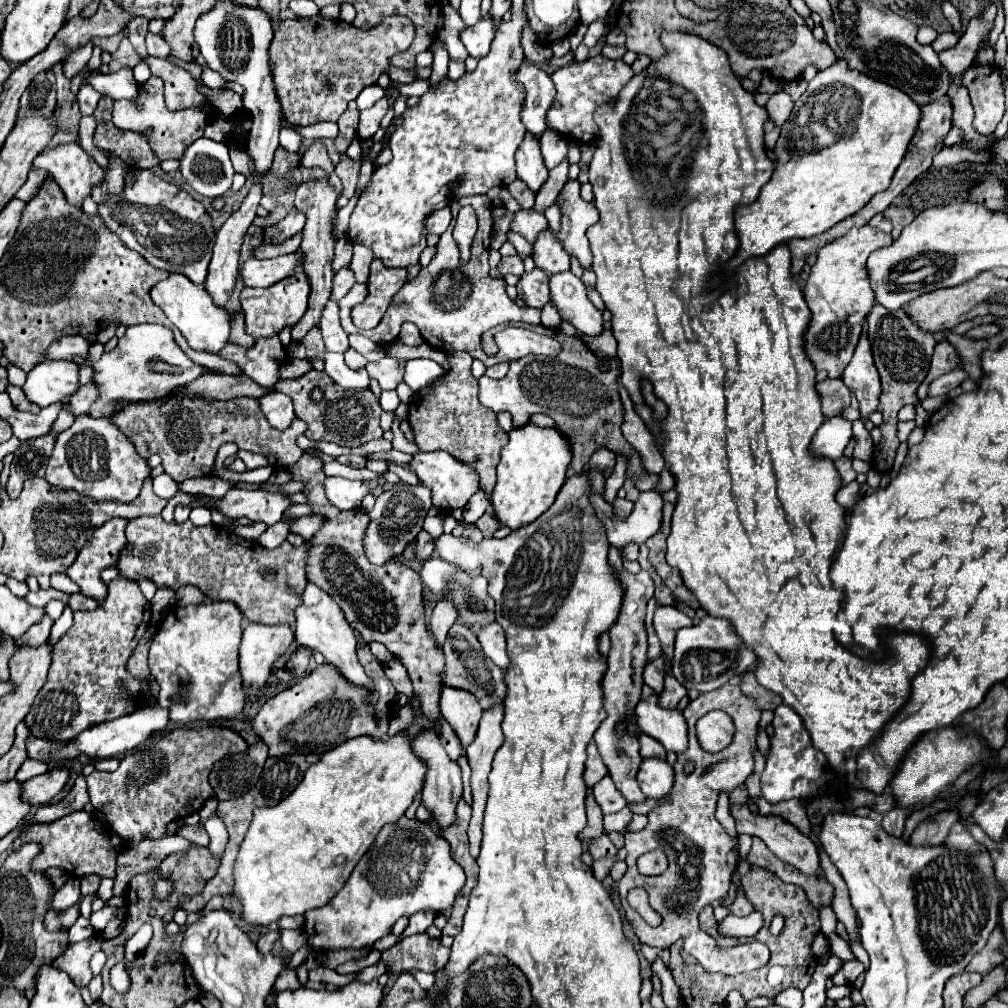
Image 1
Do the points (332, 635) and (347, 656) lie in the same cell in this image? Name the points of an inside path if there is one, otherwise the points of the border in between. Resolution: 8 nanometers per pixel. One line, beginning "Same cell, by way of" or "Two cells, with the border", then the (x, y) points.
Same cell, by way of (338, 646)

